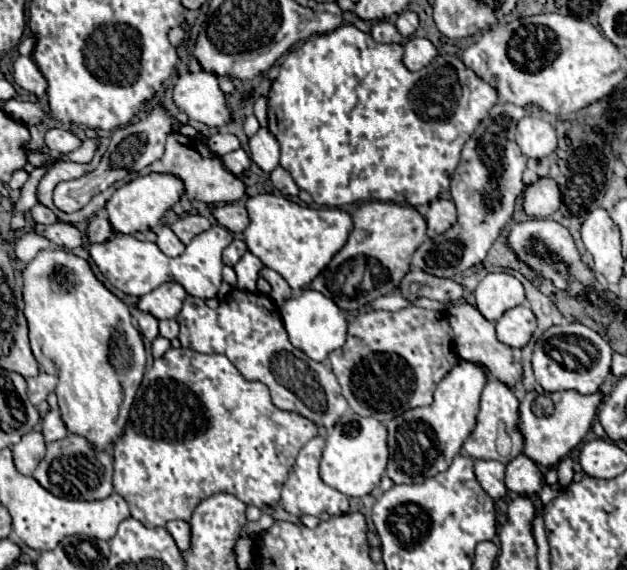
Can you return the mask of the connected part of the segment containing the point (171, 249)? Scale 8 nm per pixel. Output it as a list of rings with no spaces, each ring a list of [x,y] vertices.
[[[163,226],[157,232],[157,246],[167,254],[167,256],[179,256],[185,252],[185,244],[175,236],[175,232],[169,226]]]

